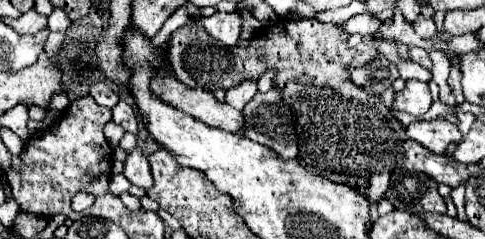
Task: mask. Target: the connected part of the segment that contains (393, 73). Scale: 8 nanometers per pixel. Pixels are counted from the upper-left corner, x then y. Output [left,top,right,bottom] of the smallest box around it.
[349,50,397,96]

